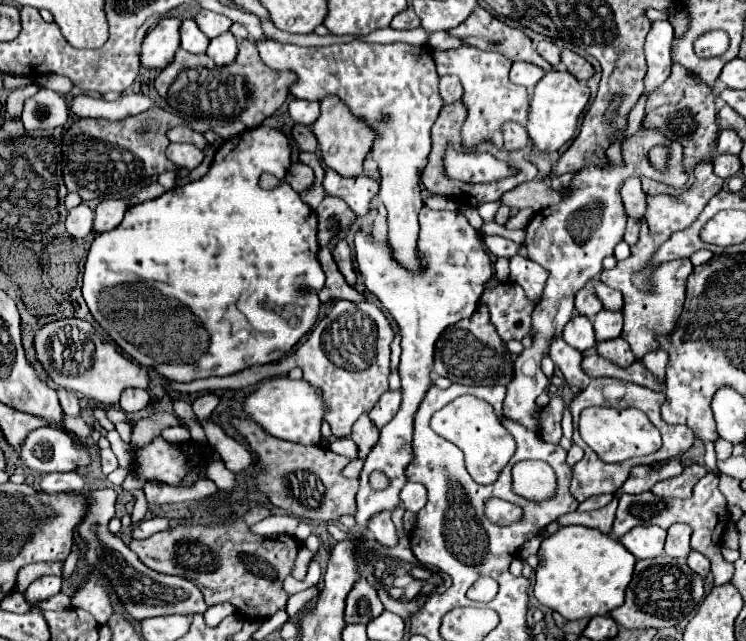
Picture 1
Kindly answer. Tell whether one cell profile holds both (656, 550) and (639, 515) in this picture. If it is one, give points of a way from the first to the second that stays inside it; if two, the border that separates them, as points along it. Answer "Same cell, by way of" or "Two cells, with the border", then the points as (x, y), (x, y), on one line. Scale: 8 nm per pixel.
Two cells, with the border (619, 539), (622, 536), (624, 536), (624, 534), (631, 532), (634, 528), (637, 527), (660, 527), (664, 530), (667, 530)

